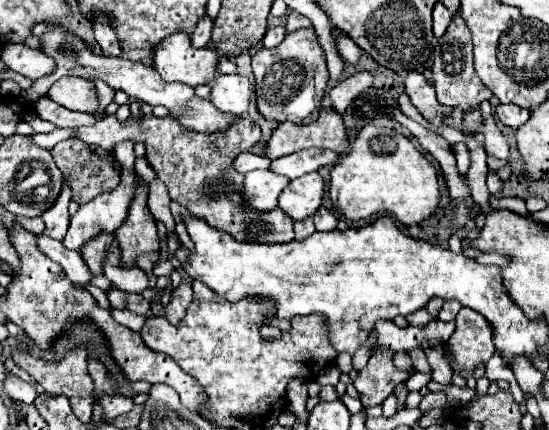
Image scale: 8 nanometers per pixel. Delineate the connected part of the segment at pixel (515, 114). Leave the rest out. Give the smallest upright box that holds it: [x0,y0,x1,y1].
[495,105,529,129]

